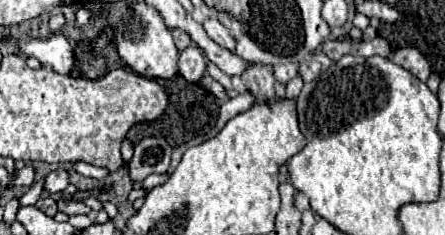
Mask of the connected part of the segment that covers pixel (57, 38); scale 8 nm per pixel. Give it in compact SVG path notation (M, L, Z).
M51 33L47 39L19 39L19 55L37 57L43 67L67 75L73 67L73 49L61 33Z

